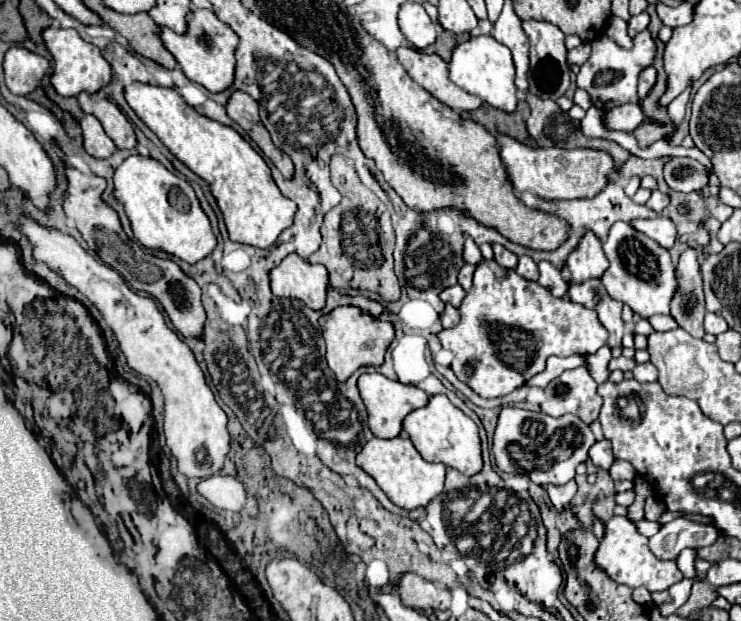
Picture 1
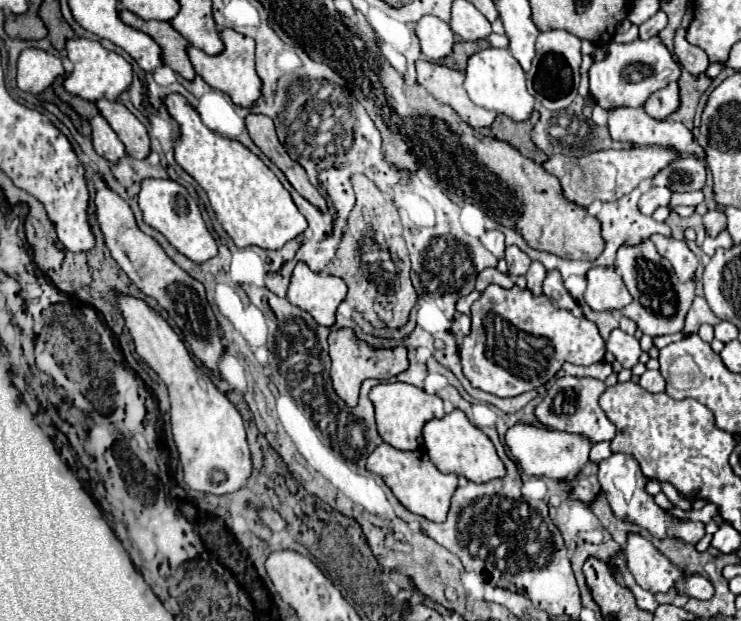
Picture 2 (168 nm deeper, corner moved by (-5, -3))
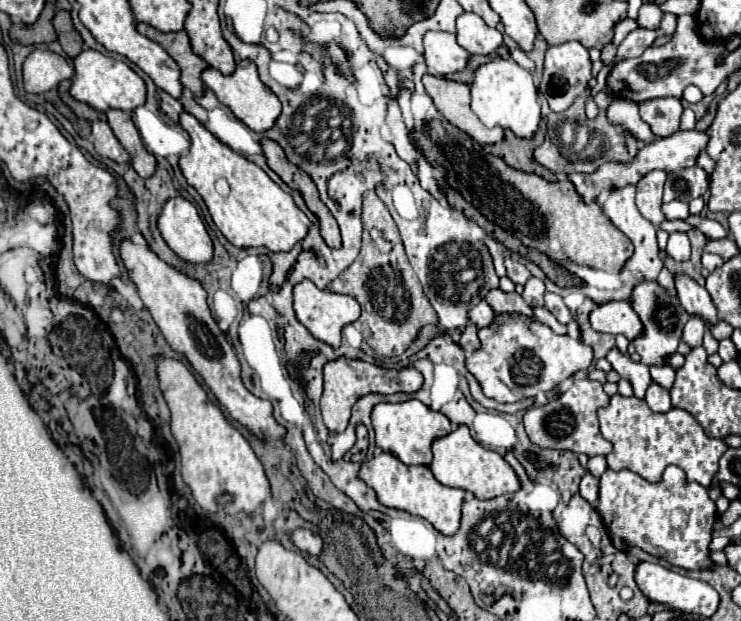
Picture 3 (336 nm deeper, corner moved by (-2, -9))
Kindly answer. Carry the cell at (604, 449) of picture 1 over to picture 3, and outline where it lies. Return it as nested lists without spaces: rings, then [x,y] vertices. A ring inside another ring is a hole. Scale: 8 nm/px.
[[[669,465],[663,471],[663,477],[659,483],[649,483],[641,475],[633,471],[613,471],[607,469],[599,479],[599,515],[603,517],[603,523],[607,531],[611,533],[613,541],[617,543],[619,551],[625,551],[627,547],[639,547],[645,553],[653,557],[661,557],[667,563],[681,567],[685,571],[703,571],[713,569],[715,563],[711,561],[711,549],[709,543],[713,539],[713,523],[717,521],[717,507],[715,501],[709,499],[707,489],[699,483],[685,483],[685,471],[677,465]]]

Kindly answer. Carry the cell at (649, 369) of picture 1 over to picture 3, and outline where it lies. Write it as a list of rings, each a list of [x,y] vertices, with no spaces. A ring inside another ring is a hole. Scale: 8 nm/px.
[[[653,383],[649,389],[647,389],[647,405],[655,411],[655,413],[665,413],[669,409],[673,409],[671,405],[671,397],[669,397],[669,391],[659,387],[657,383]]]

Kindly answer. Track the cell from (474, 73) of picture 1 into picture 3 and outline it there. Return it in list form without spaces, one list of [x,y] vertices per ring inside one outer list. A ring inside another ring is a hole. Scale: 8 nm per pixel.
[[[493,59],[477,69],[475,81],[471,85],[471,109],[487,127],[499,125],[503,129],[511,129],[521,139],[533,139],[541,123],[541,105],[537,101],[537,87],[533,83],[533,75],[519,67],[513,59]]]

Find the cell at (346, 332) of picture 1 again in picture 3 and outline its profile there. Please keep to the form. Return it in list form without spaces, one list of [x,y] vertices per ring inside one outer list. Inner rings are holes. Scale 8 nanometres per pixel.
[[[337,359],[325,365],[325,389],[321,397],[321,413],[323,413],[323,423],[329,429],[331,435],[343,433],[349,417],[351,417],[351,407],[355,401],[363,395],[369,393],[381,393],[381,395],[393,395],[393,393],[415,393],[423,385],[423,375],[415,367],[407,367],[401,371],[395,369],[383,369],[365,361],[353,361],[353,359]]]

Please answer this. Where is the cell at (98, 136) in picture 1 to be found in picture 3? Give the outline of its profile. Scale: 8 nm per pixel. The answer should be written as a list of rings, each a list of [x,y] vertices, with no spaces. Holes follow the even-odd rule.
[[[107,121],[93,123],[93,145],[101,157],[109,157],[117,163],[129,163],[129,153],[123,149],[119,139],[113,135]]]

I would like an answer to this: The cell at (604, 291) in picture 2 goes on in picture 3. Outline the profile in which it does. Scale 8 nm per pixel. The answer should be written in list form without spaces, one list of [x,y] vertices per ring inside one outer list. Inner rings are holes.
[[[611,301],[591,311],[591,327],[599,333],[625,335],[629,341],[641,337],[641,319],[625,301]]]

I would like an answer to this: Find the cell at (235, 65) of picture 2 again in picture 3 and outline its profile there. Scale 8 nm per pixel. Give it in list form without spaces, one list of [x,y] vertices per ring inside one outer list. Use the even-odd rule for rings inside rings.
[[[249,59],[239,61],[233,75],[223,75],[217,69],[205,69],[201,79],[217,95],[217,99],[223,105],[227,105],[233,111],[233,115],[255,133],[269,131],[273,127],[273,123],[277,121],[277,115],[281,115],[281,101],[265,83],[261,83],[261,79],[257,75],[257,67]]]

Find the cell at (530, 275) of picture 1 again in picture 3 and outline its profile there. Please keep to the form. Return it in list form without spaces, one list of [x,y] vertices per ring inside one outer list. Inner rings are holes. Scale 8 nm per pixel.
[[[531,277],[525,285],[523,291],[523,299],[527,301],[527,305],[531,307],[543,307],[543,295],[545,295],[545,283],[541,279]]]

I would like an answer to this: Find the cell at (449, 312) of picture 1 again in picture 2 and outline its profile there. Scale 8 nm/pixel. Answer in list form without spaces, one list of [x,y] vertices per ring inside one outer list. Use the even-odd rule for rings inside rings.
[[[456,313],[454,321],[452,321],[452,333],[460,339],[460,337],[468,335],[468,331],[470,331],[470,317],[462,315],[462,313]]]

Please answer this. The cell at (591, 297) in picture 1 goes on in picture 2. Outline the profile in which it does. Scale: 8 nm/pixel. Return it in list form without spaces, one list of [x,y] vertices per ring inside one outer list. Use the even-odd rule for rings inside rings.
[[[616,327],[610,333],[610,337],[606,341],[606,347],[616,357],[616,361],[622,363],[624,369],[632,369],[638,363],[638,357],[642,353],[638,339],[634,335],[624,333],[620,327]]]

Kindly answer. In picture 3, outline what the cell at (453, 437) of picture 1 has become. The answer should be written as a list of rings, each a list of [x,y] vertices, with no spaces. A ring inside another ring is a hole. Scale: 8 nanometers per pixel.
[[[459,425],[453,433],[433,443],[433,463],[429,467],[441,485],[471,491],[477,499],[493,499],[493,497],[515,493],[521,489],[521,481],[513,471],[513,467],[499,453],[491,449],[483,449],[471,437],[469,427],[465,425]]]

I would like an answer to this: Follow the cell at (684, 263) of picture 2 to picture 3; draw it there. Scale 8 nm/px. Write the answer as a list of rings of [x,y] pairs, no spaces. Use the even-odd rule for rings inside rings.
[[[677,275],[675,277],[675,287],[677,287],[677,293],[679,293],[681,305],[689,315],[699,315],[703,321],[707,321],[711,325],[719,323],[717,309],[713,307],[711,295],[707,293],[705,287],[697,285],[687,275]]]

